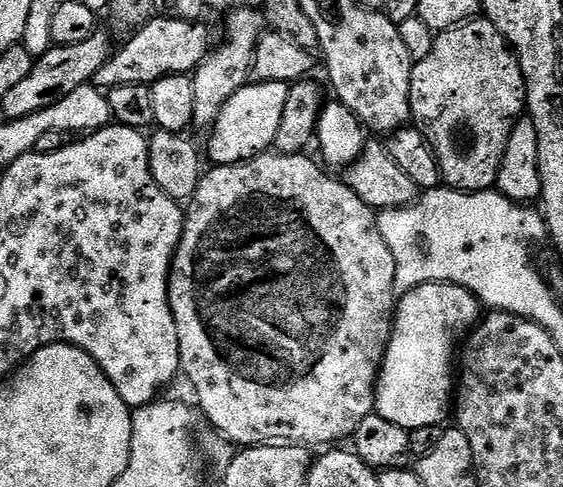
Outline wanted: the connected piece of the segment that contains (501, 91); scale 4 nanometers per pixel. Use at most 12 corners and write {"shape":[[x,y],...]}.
{"shape":[[486,19],[437,36],[410,107],[443,184],[496,184],[524,76]]}

